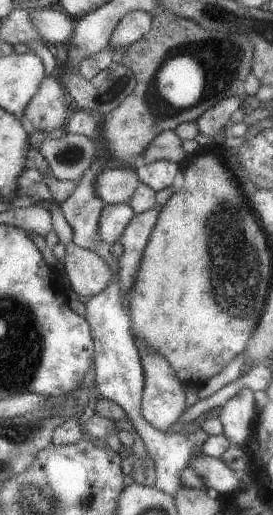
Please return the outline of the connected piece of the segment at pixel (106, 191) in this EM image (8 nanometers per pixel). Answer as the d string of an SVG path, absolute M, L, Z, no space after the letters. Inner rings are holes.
M111 165L95 176L92 180L93 193L101 203L115 205L129 201L131 194L141 183L132 167Z

